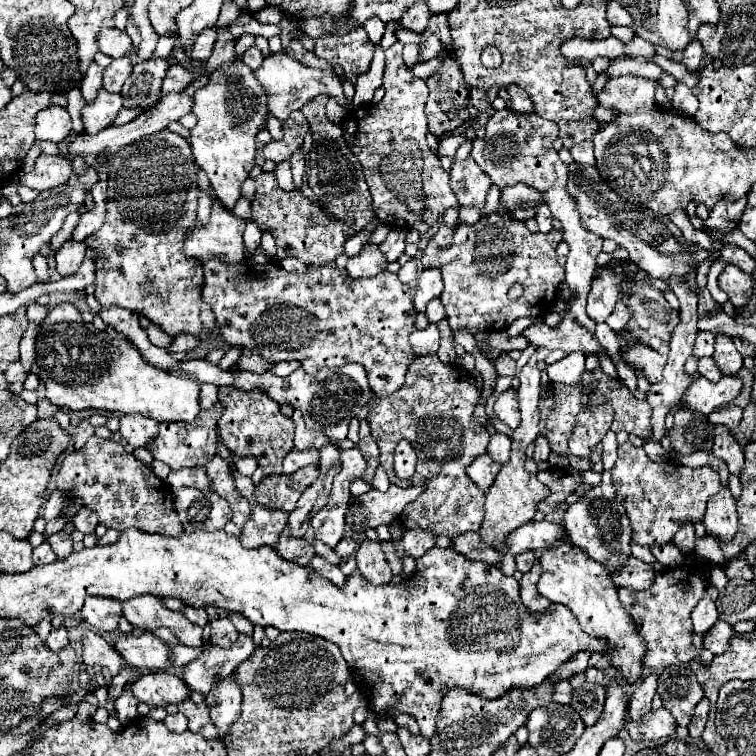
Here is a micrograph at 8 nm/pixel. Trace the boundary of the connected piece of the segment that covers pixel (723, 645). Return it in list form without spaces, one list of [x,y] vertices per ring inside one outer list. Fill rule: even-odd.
[[[717,620],[713,630],[707,632],[707,638],[703,638],[703,646],[713,654],[723,654],[735,636],[743,636],[743,634],[737,634],[731,624]]]

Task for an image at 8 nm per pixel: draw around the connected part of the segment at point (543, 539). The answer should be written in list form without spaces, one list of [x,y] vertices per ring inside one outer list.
[[[529,522],[505,538],[511,556],[519,556],[527,550],[543,550],[557,540],[563,540],[563,526],[555,522]]]

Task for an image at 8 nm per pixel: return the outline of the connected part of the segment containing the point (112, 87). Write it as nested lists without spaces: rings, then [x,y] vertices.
[[[127,56],[119,58],[119,60],[113,60],[107,68],[105,68],[105,74],[103,74],[103,88],[109,90],[109,92],[121,92],[121,86],[123,82],[129,78],[133,70],[133,64]]]

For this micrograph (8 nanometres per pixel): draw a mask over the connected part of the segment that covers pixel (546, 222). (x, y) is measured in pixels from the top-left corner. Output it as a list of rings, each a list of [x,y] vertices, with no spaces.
[[[539,204],[537,208],[537,214],[535,214],[535,220],[539,224],[539,232],[549,232],[553,226],[551,226],[551,212],[545,204]]]

